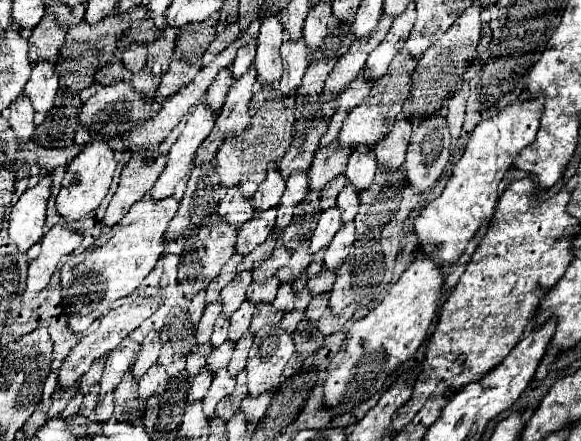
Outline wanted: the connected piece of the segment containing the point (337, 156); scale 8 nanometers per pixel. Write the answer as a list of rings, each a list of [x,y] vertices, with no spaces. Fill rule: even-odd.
[[[331,142],[327,148],[319,148],[309,168],[309,190],[321,192],[329,180],[343,174],[347,160],[349,160],[347,148],[339,148],[339,144],[335,142]]]

